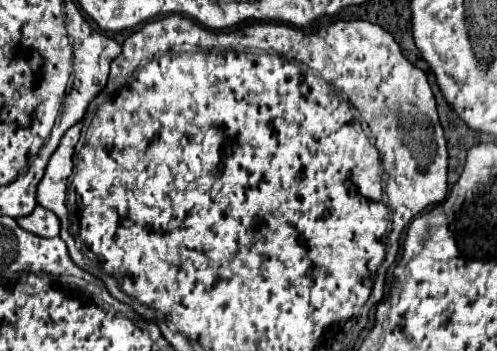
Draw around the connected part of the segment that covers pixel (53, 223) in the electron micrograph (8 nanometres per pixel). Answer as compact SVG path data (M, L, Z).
M36 206L34 214L28 214L26 218L18 218L16 220L24 230L42 236L42 238L54 238L60 232L60 220L54 216L54 212Z

